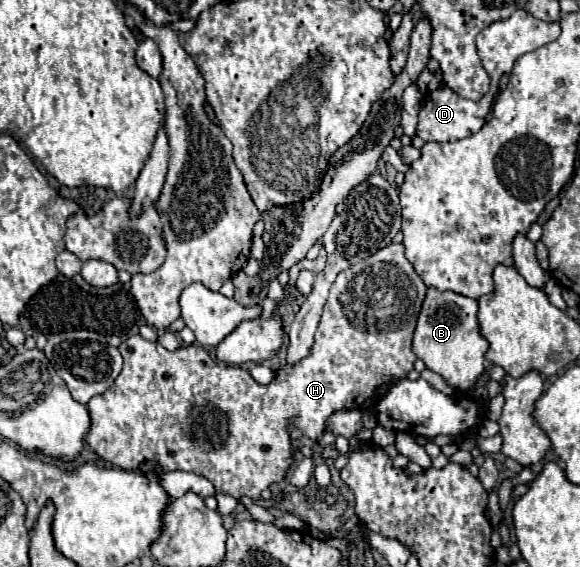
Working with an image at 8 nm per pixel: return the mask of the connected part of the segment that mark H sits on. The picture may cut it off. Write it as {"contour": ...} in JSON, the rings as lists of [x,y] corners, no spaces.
{"contour":[[[388,244],[386,248],[378,250],[376,254],[368,256],[368,260],[360,260],[358,264],[350,266],[348,270],[340,272],[334,286],[330,288],[330,296],[328,296],[328,302],[324,304],[324,312],[322,312],[322,318],[320,318],[320,324],[318,324],[318,332],[314,336],[314,348],[312,348],[312,354],[308,358],[304,358],[298,366],[284,366],[282,370],[276,372],[276,378],[268,384],[268,386],[260,386],[254,382],[254,378],[250,376],[248,370],[240,368],[240,366],[230,366],[230,364],[224,364],[224,362],[218,362],[214,360],[200,344],[190,344],[190,346],[182,346],[178,348],[176,352],[168,352],[160,342],[148,342],[144,340],[142,336],[132,336],[128,338],[126,342],[120,344],[120,354],[124,358],[124,368],[120,372],[120,376],[116,378],[116,382],[112,384],[112,388],[108,388],[104,394],[100,396],[94,396],[90,402],[88,402],[88,412],[90,412],[90,434],[86,434],[86,442],[90,444],[90,448],[104,460],[112,462],[114,466],[118,468],[124,468],[124,470],[138,470],[138,466],[144,462],[144,460],[156,460],[160,462],[162,470],[164,472],[172,472],[172,470],[186,470],[186,472],[194,472],[194,474],[200,474],[204,478],[208,478],[216,490],[224,492],[224,494],[230,494],[234,498],[240,498],[242,494],[244,496],[250,496],[252,500],[260,500],[262,498],[262,492],[272,484],[272,482],[278,482],[284,478],[290,462],[292,462],[292,448],[290,448],[290,436],[288,436],[288,430],[286,430],[286,424],[290,422],[292,426],[300,428],[300,432],[306,435],[310,439],[317,441],[320,436],[324,434],[324,424],[328,420],[328,416],[336,410],[352,410],[352,402],[354,402],[354,408],[358,408],[364,400],[368,400],[374,390],[382,384],[392,384],[396,380],[404,380],[408,376],[410,370],[414,370],[414,352],[412,352],[412,332],[416,328],[416,320],[418,320],[418,314],[420,314],[420,306],[424,302],[424,296],[426,296],[426,286],[424,282],[420,280],[420,276],[414,272],[412,264],[406,260],[404,256],[404,246],[402,244]]]}

